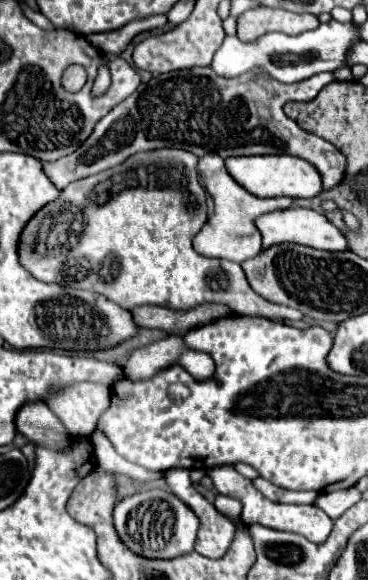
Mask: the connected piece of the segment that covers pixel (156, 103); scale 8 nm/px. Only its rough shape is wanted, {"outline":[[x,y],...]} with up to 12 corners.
{"outline":[[209,66],[157,74],[77,152],[41,162],[63,190],[137,152],[289,154],[329,190],[345,156],[299,128],[323,72],[281,84]]}

